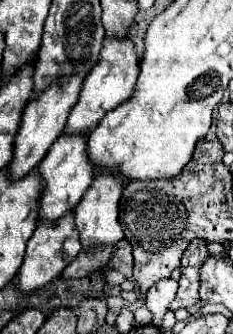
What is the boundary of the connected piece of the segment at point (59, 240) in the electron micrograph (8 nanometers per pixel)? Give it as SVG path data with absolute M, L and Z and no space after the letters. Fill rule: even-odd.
M69 211L65 217L61 217L57 221L39 221L37 229L33 231L33 235L27 243L25 261L19 269L17 287L23 293L31 293L31 291L47 285L51 279L61 275L65 265L69 265L69 261L73 261L73 257L77 257L77 253L81 251L81 243L79 243L79 233L75 229L73 219L75 219L75 215L73 215L73 211Z

